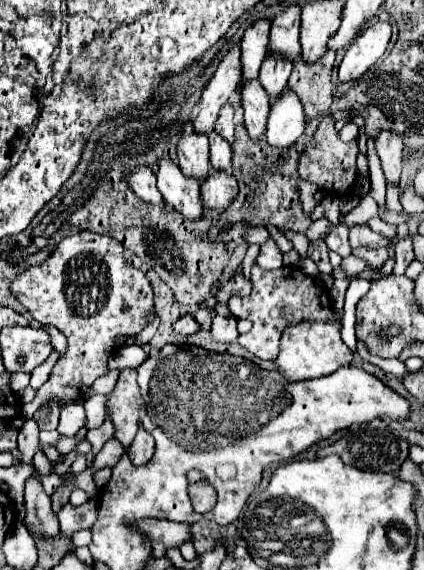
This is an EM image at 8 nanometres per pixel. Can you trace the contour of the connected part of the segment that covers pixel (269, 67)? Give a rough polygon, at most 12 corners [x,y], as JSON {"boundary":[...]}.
{"boundary":[[268,53],[260,67],[260,83],[270,97],[280,97],[292,61]]}

